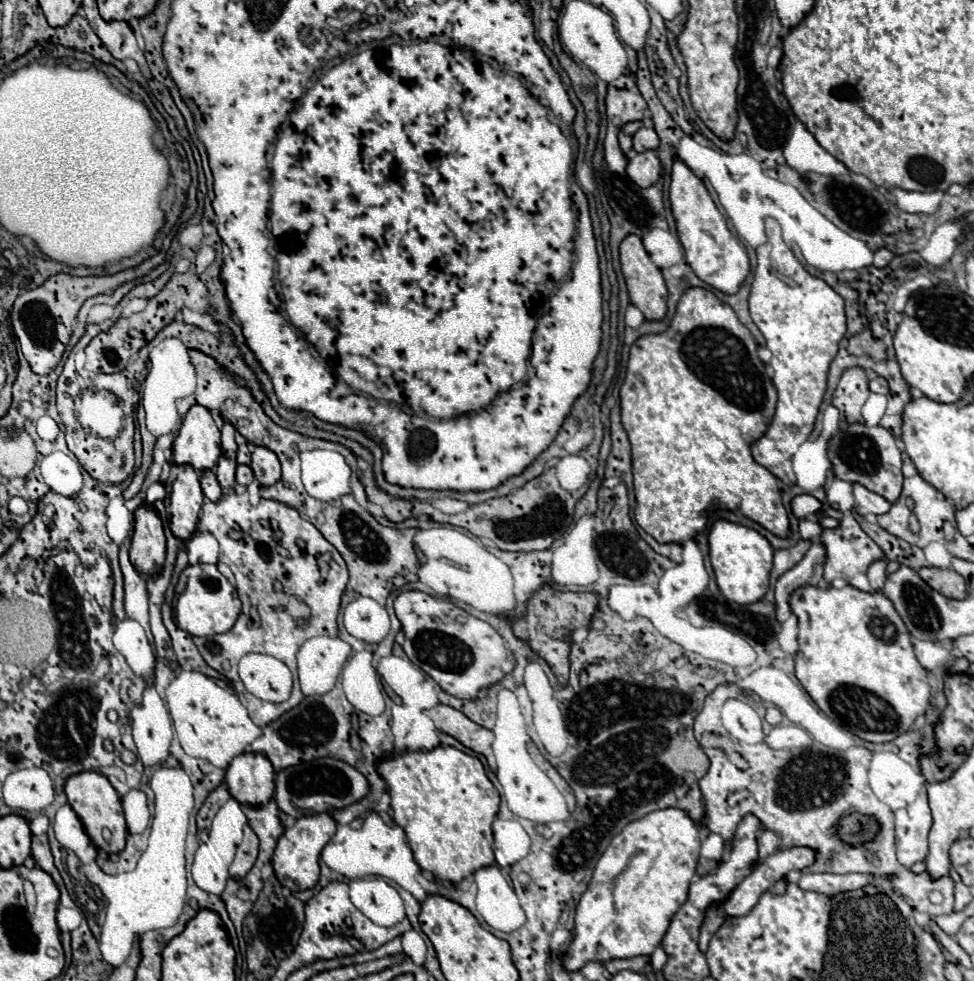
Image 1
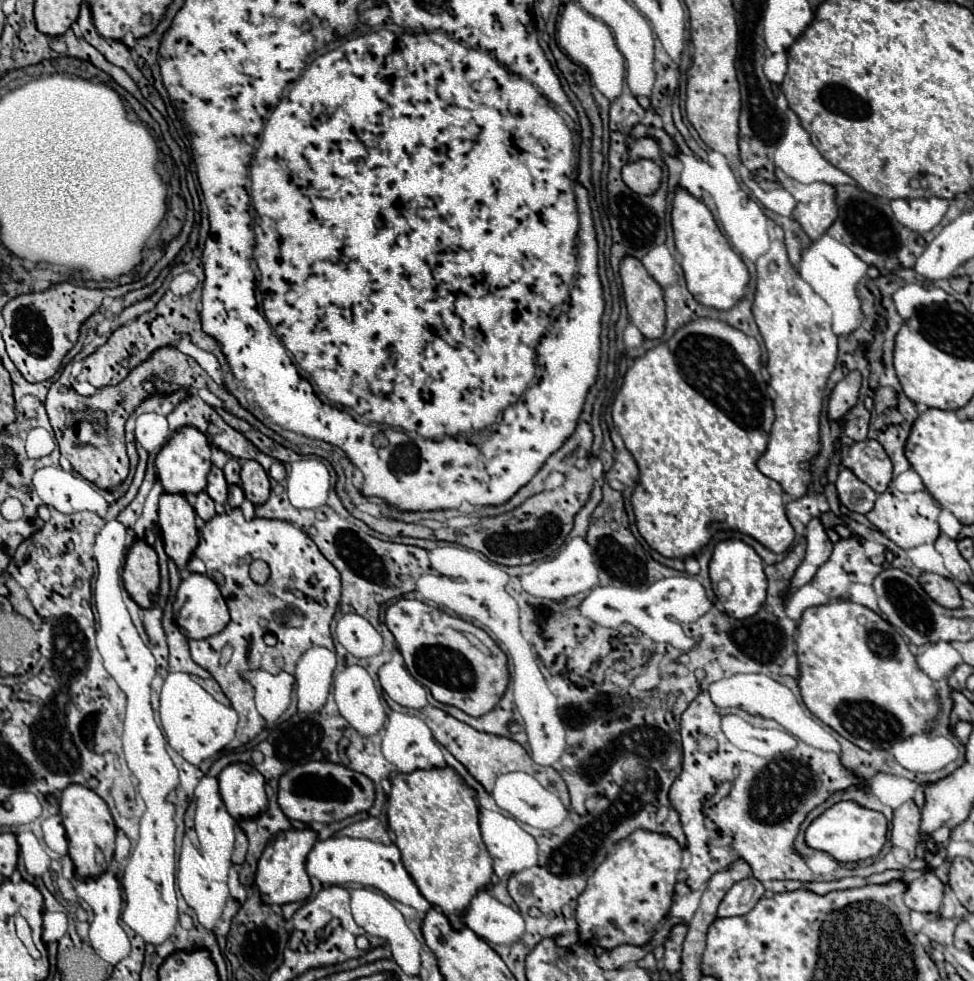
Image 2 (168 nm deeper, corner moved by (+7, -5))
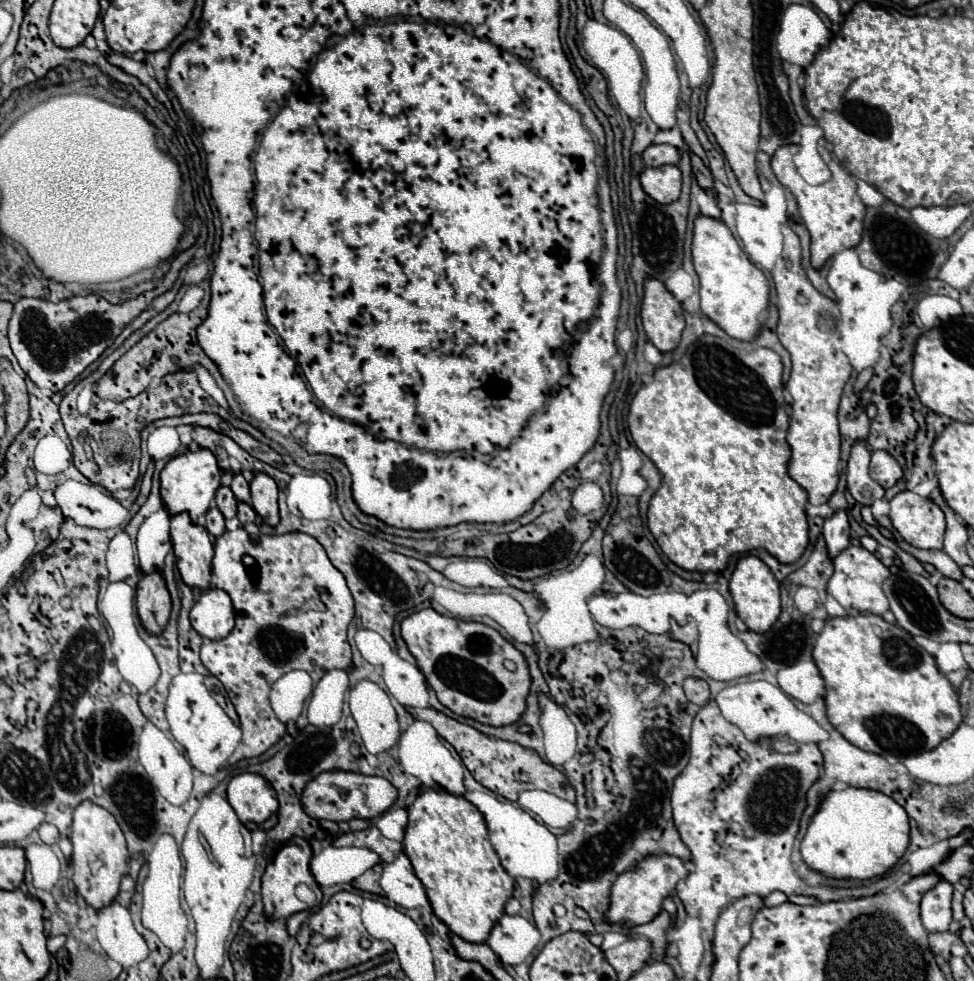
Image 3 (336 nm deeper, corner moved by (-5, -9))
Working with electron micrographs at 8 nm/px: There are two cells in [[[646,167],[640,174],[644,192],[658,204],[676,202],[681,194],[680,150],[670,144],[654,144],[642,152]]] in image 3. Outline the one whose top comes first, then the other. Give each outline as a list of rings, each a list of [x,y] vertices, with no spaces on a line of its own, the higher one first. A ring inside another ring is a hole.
[[[651,143],[642,153],[646,167],[678,165],[681,161],[680,150],[670,144]]]
[[[678,165],[645,167],[640,174],[640,184],[644,192],[658,204],[671,204],[681,194],[681,178]]]

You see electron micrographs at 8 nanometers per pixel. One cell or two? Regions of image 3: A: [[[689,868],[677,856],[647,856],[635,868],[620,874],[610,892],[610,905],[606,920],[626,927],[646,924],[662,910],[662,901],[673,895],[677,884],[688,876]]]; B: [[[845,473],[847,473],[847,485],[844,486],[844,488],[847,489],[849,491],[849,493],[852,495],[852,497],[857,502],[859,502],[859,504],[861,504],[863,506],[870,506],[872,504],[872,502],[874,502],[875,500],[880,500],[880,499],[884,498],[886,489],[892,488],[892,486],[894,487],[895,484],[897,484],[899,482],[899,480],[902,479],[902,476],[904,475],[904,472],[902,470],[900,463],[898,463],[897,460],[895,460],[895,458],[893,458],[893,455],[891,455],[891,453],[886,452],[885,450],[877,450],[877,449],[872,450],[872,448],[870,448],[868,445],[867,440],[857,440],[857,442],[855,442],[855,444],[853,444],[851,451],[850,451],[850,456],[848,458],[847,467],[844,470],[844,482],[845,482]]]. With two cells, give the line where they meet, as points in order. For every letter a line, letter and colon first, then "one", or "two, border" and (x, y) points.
A: one
B: two, border (873, 450), (870, 453), (868, 473), (885, 489)

